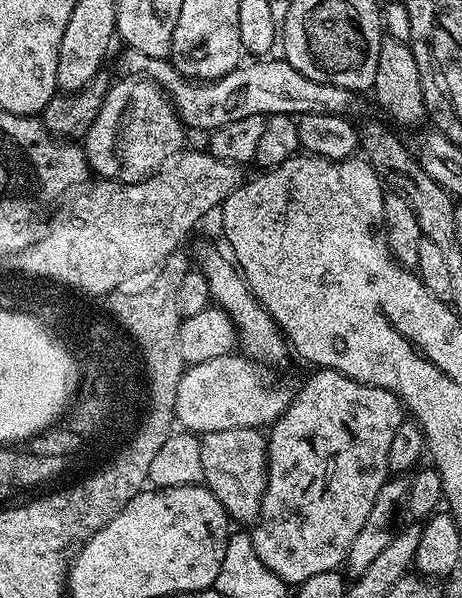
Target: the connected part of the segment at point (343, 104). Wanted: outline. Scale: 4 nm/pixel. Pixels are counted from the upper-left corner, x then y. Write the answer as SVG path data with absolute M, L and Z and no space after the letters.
M125 49L120 62L124 65L123 73L134 78L149 78L158 84L172 99L176 114L185 127L203 132L211 132L218 128L226 128L226 124L234 124L238 120L246 120L246 116L291 114L329 114L330 116L348 116L356 106L357 91L338 88L334 84L318 84L318 80L310 80L310 76L302 76L298 68L294 68L283 60L252 60L252 63L241 64L226 76L215 78L213 82L197 84L191 78L184 78L173 68L168 58L145 56L143 52Z

